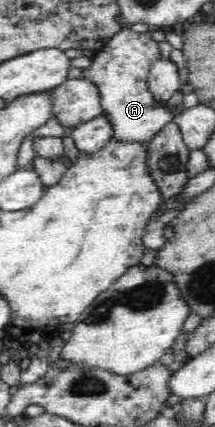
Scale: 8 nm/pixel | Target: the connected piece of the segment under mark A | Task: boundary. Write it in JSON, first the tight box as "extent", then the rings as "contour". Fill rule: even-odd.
{"extent":[84,28,187,141],"contour":[[[129,28],[118,32],[109,44],[91,54],[92,65],[84,70],[84,76],[98,84],[103,111],[114,119],[114,135],[120,139],[150,141],[162,128],[187,112],[182,100],[179,105],[171,105],[171,102],[157,100],[147,88],[150,64],[160,56],[159,44],[150,38],[149,32],[137,34]]]}

